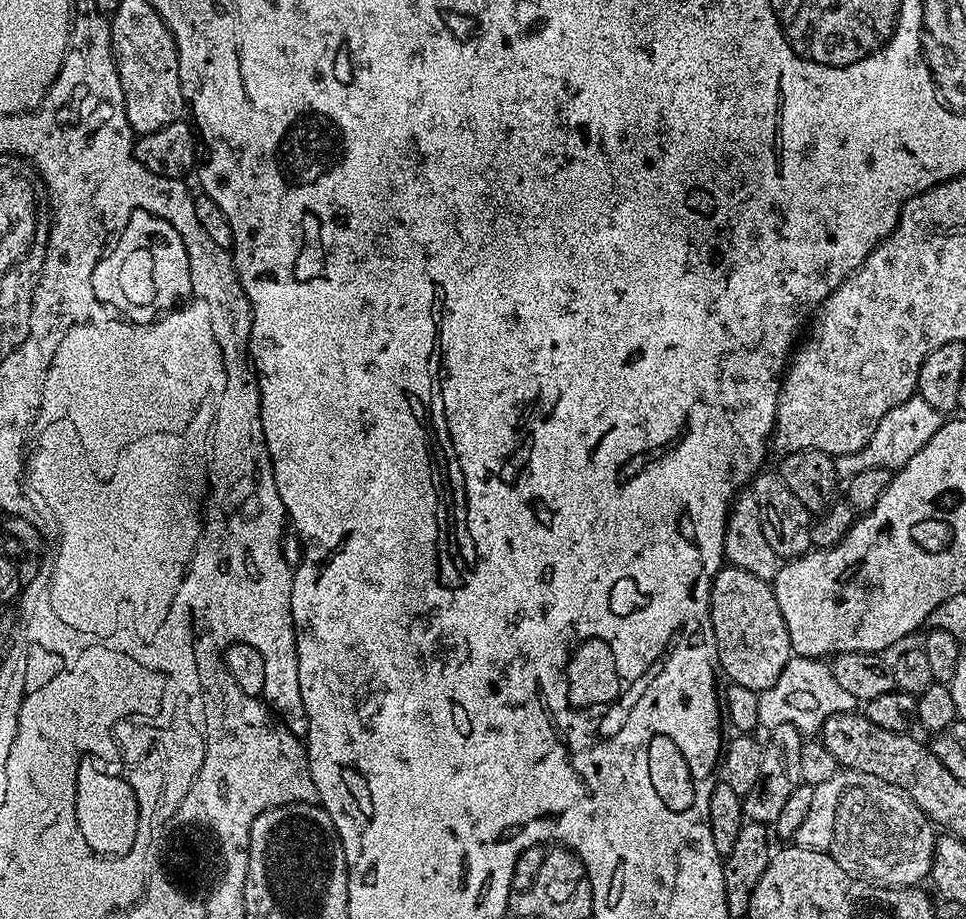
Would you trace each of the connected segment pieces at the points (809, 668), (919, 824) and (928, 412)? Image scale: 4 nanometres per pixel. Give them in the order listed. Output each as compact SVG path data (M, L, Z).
M798 655L786 662L782 674L778 674L778 682L759 693L759 698L758 718L765 729L792 724L802 734L819 733L824 720L839 712L851 712L858 704L842 686L838 686L831 667L823 659Z
M838 770L830 782L815 785L810 812L794 837L801 848L813 848L830 854L842 870L853 876L893 888L916 886L929 879L937 839L938 832L931 820L901 789L876 778L874 774L847 770Z
M919 394L911 396L902 402L902 406L894 406L894 410L890 410L890 414L878 422L878 430L874 430L870 442L866 442L861 452L835 457L837 477L847 478L871 468L903 468L910 458L914 458L914 454L918 454L918 450L922 450L922 446L926 446L926 442L930 442L930 438L934 438L934 434L938 434L941 423L942 414L934 410L930 402L923 400Z

